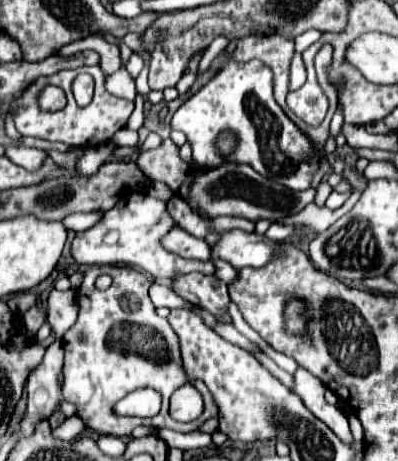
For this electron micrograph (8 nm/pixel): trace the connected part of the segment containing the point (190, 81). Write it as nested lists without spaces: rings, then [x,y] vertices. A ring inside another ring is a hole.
[[[198,53],[194,59],[192,59],[192,63],[190,63],[190,71],[178,81],[178,85],[176,85],[176,89],[178,89],[178,93],[180,95],[184,95],[192,85],[194,85],[194,79],[196,79],[196,69],[198,69],[198,61],[202,59],[202,53]]]

